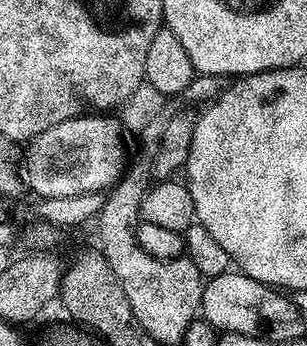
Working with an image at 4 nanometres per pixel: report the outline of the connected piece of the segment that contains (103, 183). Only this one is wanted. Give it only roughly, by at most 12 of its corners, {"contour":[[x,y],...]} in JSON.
{"contour":[[90,112],[28,143],[37,198],[105,192],[127,166],[123,127]]}

